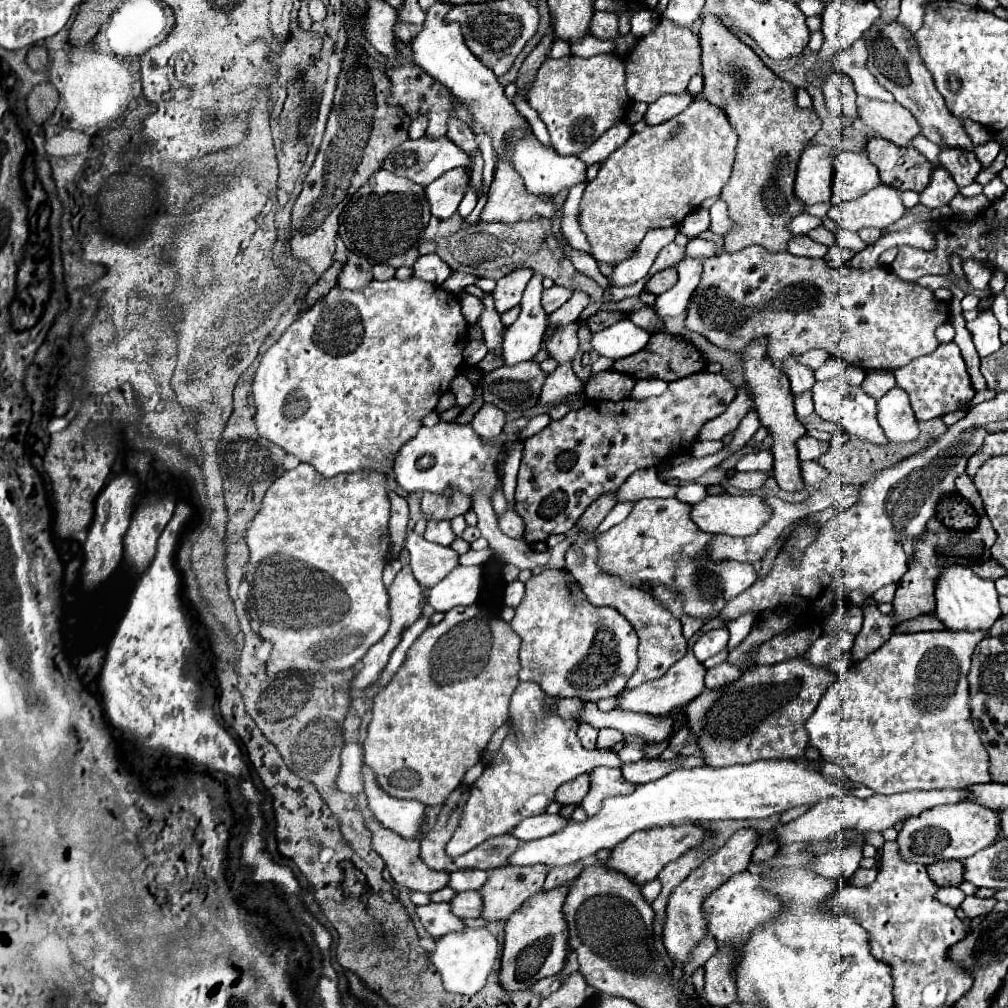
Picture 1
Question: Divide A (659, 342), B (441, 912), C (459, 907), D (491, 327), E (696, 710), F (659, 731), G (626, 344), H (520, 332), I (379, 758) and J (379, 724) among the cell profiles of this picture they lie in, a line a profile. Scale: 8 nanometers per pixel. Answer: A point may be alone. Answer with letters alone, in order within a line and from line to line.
A
B
C
D
E
F
G
H
I J

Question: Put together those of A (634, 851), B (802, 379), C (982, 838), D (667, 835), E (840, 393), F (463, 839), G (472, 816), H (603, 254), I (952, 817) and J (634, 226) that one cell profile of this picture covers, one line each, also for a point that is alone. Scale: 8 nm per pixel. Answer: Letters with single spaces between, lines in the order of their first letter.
A D
B
C I
E
F G
H J

